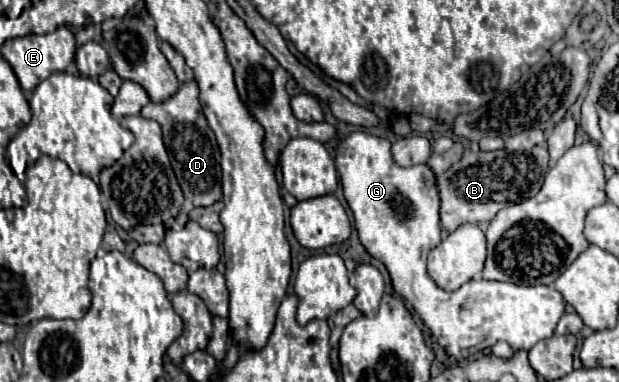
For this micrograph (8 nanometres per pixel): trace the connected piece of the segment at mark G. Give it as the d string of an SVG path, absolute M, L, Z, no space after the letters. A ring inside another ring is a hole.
M351 132L347 138L339 140L335 148L335 164L341 176L345 200L355 216L355 228L365 250L381 260L389 274L397 294L413 304L425 326L437 338L437 342L445 348L445 352L453 360L467 358L471 354L483 352L491 348L497 340L509 342L513 350L529 350L539 340L549 338L557 320L565 314L565 298L549 284L549 286L521 286L507 282L489 282L489 280L469 280L455 292L441 290L435 280L427 274L427 256L433 246L439 244L439 196L435 186L435 174L429 166L409 166L403 168L393 160L391 142L367 132Z

